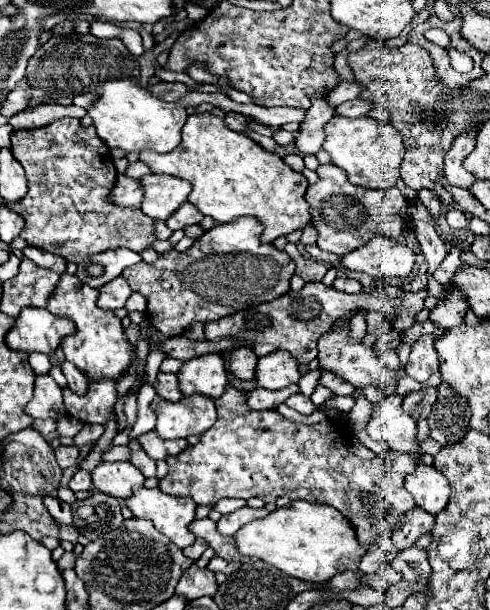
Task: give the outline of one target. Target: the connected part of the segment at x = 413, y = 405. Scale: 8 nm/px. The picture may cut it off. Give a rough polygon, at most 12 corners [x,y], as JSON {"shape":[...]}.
{"shape":[[435,389],[413,391],[403,401],[403,411],[425,419],[437,399]]}

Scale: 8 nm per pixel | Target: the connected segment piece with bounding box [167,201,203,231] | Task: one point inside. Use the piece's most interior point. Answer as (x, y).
(188, 214)

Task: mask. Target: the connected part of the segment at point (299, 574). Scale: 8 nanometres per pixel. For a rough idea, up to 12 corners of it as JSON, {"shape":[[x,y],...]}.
{"shape":[[293,501],[233,535],[239,553],[325,583],[365,555],[335,507]]}

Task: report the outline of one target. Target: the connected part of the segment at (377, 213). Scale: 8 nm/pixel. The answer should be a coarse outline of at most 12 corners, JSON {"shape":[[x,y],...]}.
{"shape":[[319,165],[307,187],[317,245],[337,255],[385,235],[405,239],[397,187],[351,185]]}

